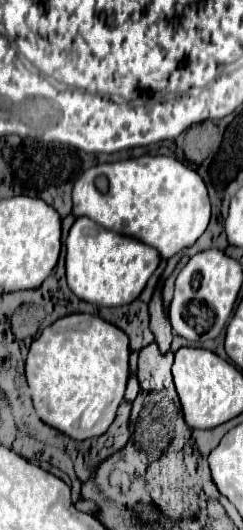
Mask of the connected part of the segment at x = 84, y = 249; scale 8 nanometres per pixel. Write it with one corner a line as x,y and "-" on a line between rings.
79,217
67,237
67,283
71,291
89,303
101,307
119,307
135,301
157,269
161,255
147,243
103,229
89,217

